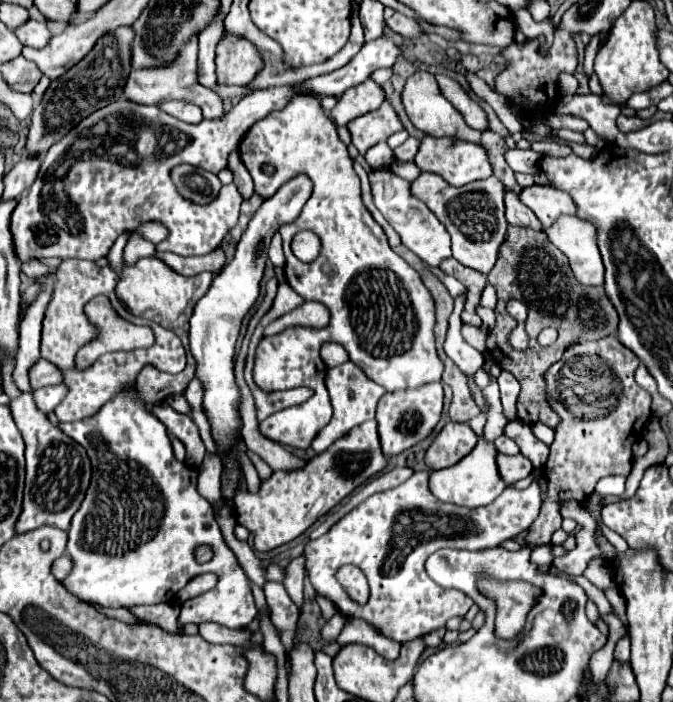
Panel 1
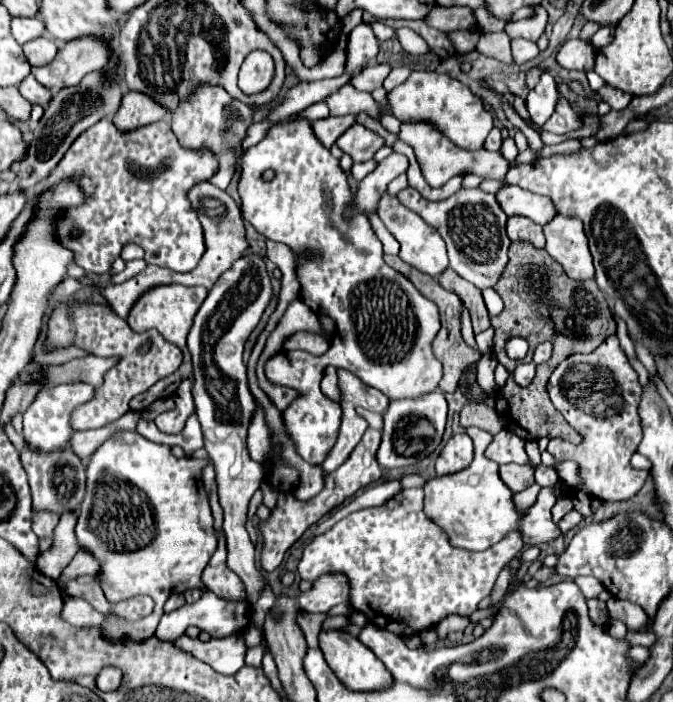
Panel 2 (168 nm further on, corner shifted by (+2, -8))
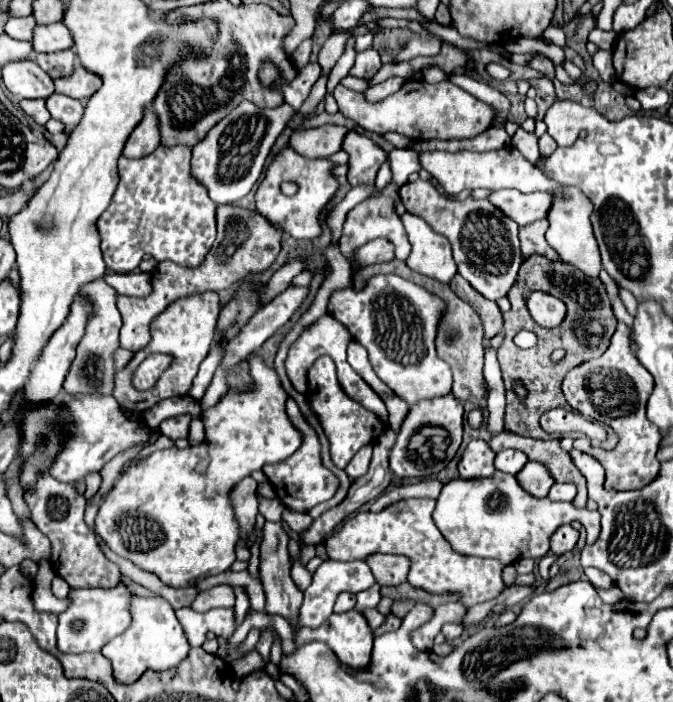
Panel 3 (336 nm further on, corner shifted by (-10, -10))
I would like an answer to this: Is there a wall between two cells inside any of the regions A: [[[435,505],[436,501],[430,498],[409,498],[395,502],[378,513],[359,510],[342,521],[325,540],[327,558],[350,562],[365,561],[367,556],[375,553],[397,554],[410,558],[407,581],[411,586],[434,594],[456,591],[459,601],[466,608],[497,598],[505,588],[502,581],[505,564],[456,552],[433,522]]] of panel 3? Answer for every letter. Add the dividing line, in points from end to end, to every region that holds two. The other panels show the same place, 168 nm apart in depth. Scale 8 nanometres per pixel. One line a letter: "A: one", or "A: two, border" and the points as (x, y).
A: one

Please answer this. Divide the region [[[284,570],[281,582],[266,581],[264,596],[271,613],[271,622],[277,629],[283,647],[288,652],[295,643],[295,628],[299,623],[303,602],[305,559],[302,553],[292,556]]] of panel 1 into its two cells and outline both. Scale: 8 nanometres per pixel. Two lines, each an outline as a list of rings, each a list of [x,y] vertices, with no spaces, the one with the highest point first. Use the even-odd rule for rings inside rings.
[[[298,553],[298,558],[292,556],[291,562],[289,562],[284,570],[283,585],[288,591],[288,595],[292,598],[292,601],[302,607],[303,602],[303,581],[305,579],[305,559],[302,553]]]
[[[266,581],[263,590],[271,613],[271,622],[288,652],[295,643],[295,628],[299,623],[301,609],[292,601],[283,583]]]

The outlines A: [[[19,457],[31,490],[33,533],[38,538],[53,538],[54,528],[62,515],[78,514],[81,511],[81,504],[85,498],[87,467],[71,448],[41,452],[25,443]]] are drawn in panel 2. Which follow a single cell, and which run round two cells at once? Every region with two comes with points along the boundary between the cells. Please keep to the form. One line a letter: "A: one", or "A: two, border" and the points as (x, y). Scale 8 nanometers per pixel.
A: two, border (33, 510), (47, 509), (54, 511), (60, 516)

